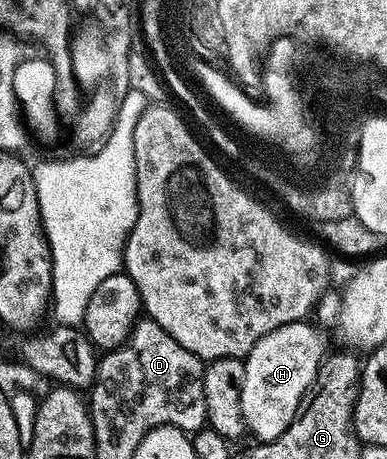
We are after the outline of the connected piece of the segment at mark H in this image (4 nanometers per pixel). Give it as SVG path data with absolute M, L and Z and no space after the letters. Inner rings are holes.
M311 321L291 322L258 340L247 358L243 359L246 368L246 380L242 380L242 414L244 422L253 439L260 442L273 442L280 438L286 428L300 413L310 391L316 386L316 375L320 373L320 364L326 357L324 338L311 326Z

